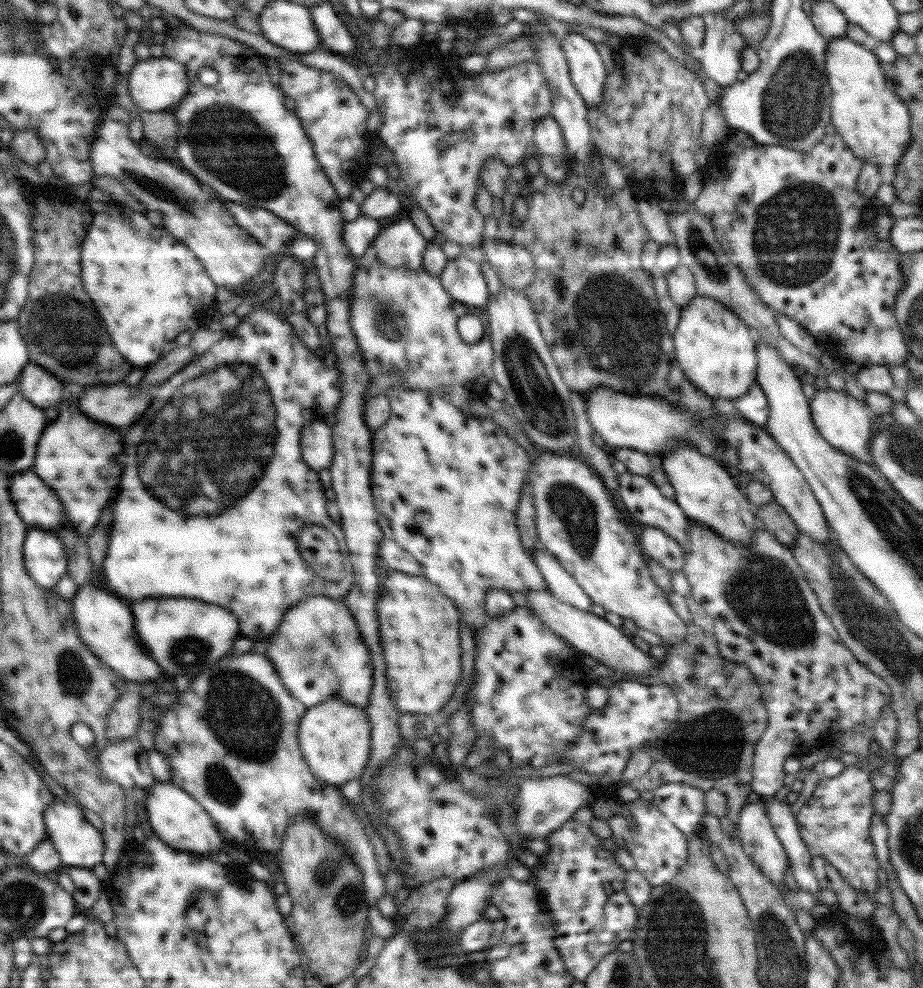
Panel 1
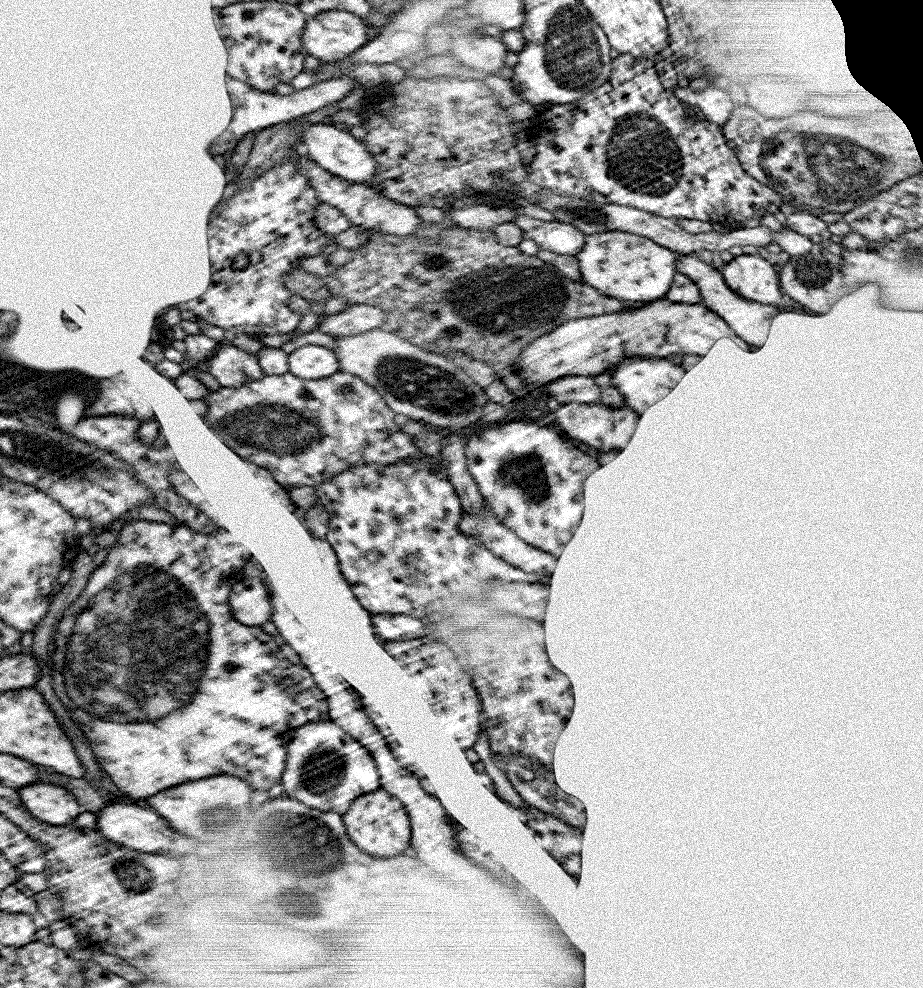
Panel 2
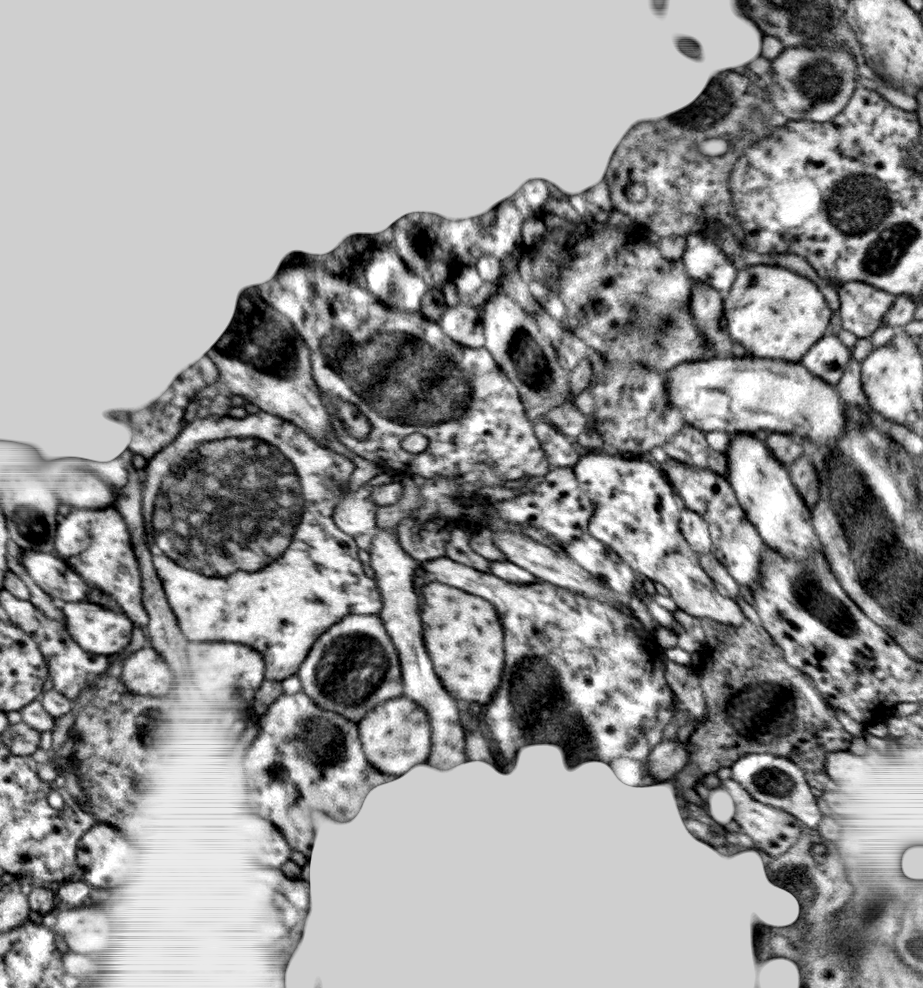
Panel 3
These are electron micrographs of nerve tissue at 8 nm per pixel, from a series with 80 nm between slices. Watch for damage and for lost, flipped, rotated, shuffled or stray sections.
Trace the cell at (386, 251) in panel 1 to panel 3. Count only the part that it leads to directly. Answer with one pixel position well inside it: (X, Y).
(385, 275)

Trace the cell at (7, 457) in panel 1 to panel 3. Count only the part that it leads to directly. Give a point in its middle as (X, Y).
(31, 505)

